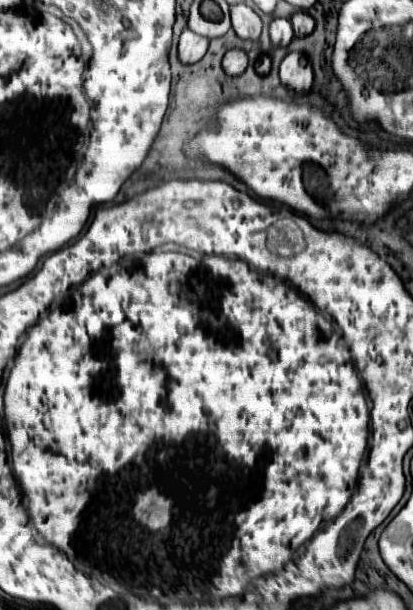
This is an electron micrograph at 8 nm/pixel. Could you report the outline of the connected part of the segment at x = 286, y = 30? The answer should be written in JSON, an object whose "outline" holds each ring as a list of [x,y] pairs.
{"outline":[[[274,18],[270,24],[270,40],[276,46],[288,46],[290,40],[294,38],[292,24],[288,18]]]}

